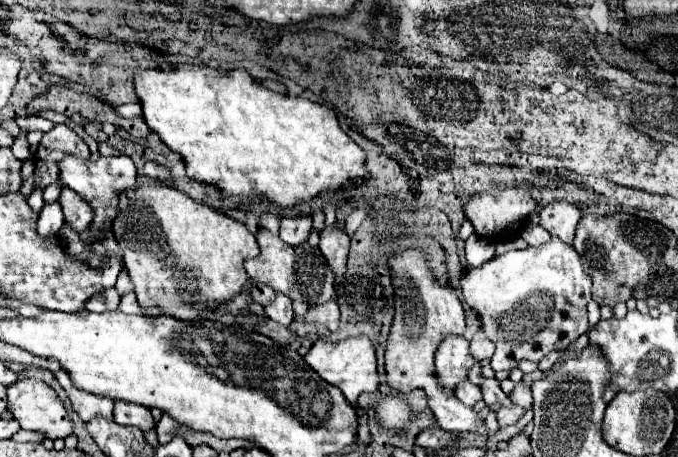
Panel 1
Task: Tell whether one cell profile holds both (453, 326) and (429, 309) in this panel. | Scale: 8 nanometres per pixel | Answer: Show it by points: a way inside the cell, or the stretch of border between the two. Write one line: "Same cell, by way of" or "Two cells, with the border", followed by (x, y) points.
Same cell, by way of (439, 319)

